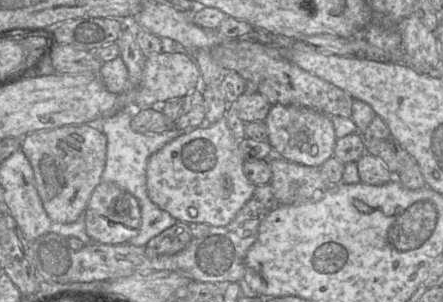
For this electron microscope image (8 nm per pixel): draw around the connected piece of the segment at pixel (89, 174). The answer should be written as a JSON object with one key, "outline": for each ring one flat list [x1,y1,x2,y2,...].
{"outline":[[88,124,35,131,21,138,21,150,33,168,36,188,49,218,61,224,76,221,85,212,89,198,102,182,107,152,107,138,104,133]]}

